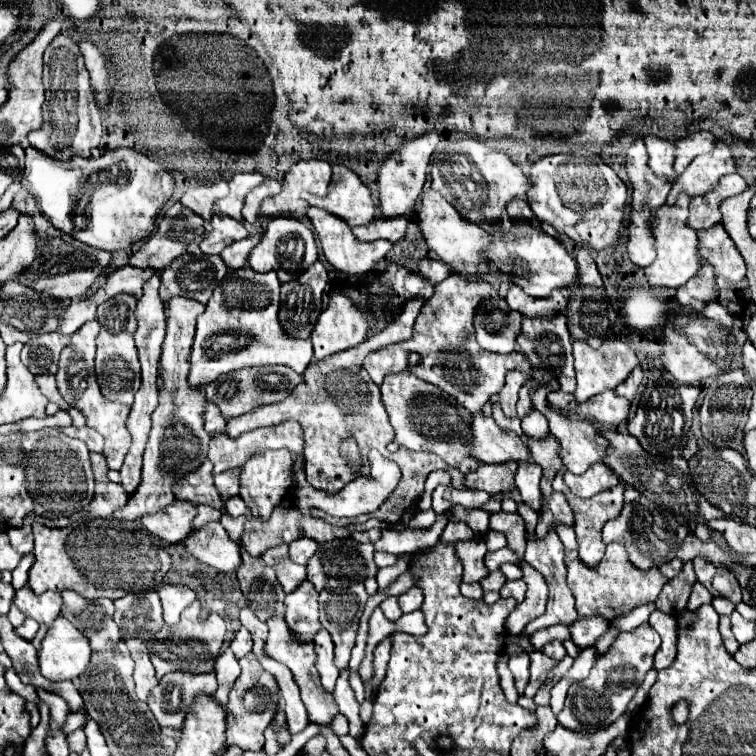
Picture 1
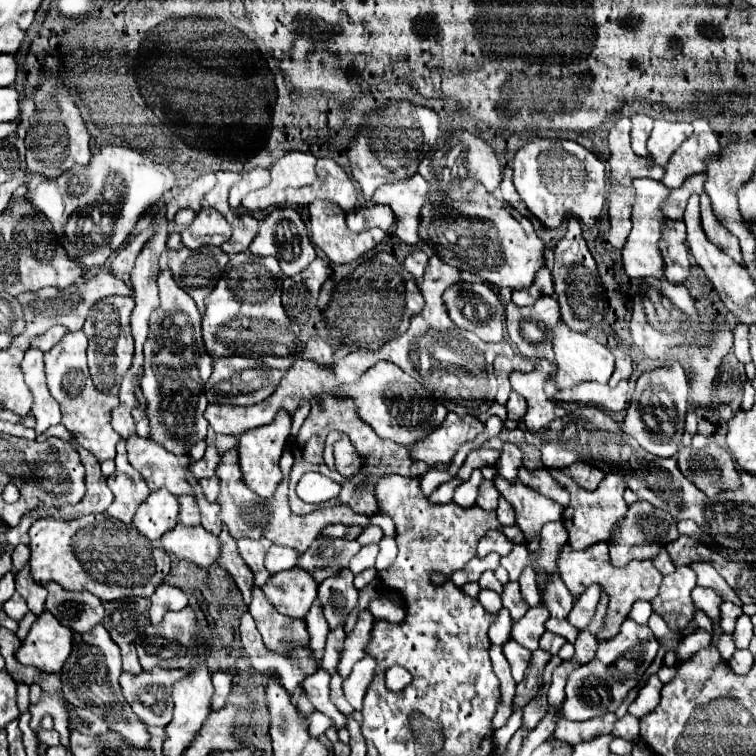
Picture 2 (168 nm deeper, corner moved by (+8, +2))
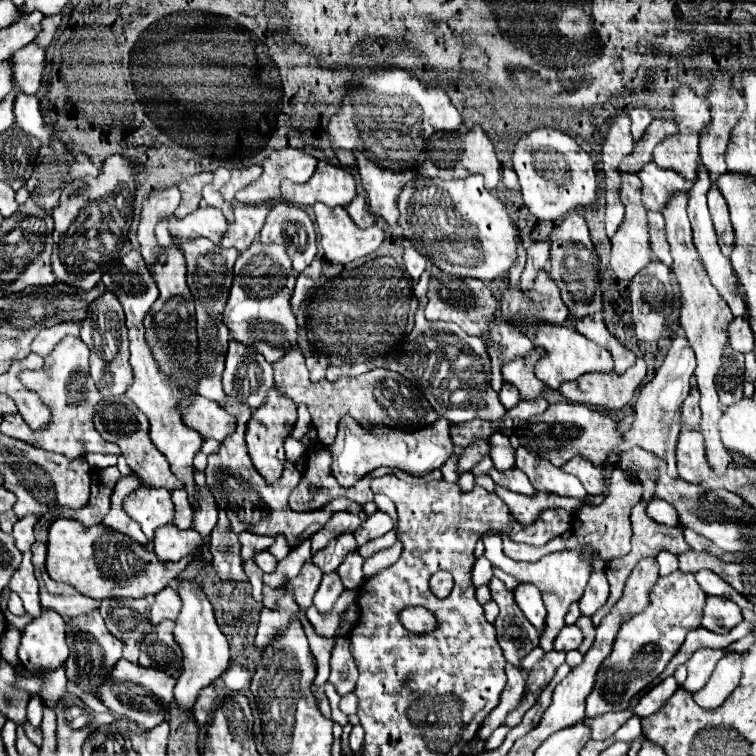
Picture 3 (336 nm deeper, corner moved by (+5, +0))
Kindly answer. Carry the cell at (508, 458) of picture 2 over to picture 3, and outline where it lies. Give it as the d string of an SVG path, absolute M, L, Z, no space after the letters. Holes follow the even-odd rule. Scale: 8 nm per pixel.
M494 432L490 436L488 444L490 444L490 458L492 458L496 470L504 472L504 470L514 468L514 448L512 448L512 444L510 444L506 434Z

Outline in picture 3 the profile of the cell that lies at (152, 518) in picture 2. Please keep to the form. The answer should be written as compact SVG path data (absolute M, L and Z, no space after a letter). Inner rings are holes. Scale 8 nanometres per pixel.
M140 486L130 496L126 496L124 510L142 526L148 542L154 540L154 532L160 526L166 526L174 520L174 504L166 488L148 490L148 486Z

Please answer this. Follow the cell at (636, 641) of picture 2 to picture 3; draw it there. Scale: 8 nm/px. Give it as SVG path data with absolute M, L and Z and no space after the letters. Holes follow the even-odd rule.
M672 572L660 578L650 592L650 606L622 624L612 654L598 668L598 676L590 696L586 698L586 716L602 716L606 712L620 712L628 708L628 702L644 688L648 688L666 668L686 638L686 632L698 628L702 622L702 610L706 594L694 580L694 574Z

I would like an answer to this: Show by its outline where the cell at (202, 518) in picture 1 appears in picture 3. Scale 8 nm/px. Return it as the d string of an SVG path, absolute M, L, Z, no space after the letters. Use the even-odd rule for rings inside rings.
M174 490L172 492L172 502L176 506L176 516L174 516L174 526L186 530L186 528L192 528L192 508L188 504L188 498L186 498L186 490Z

